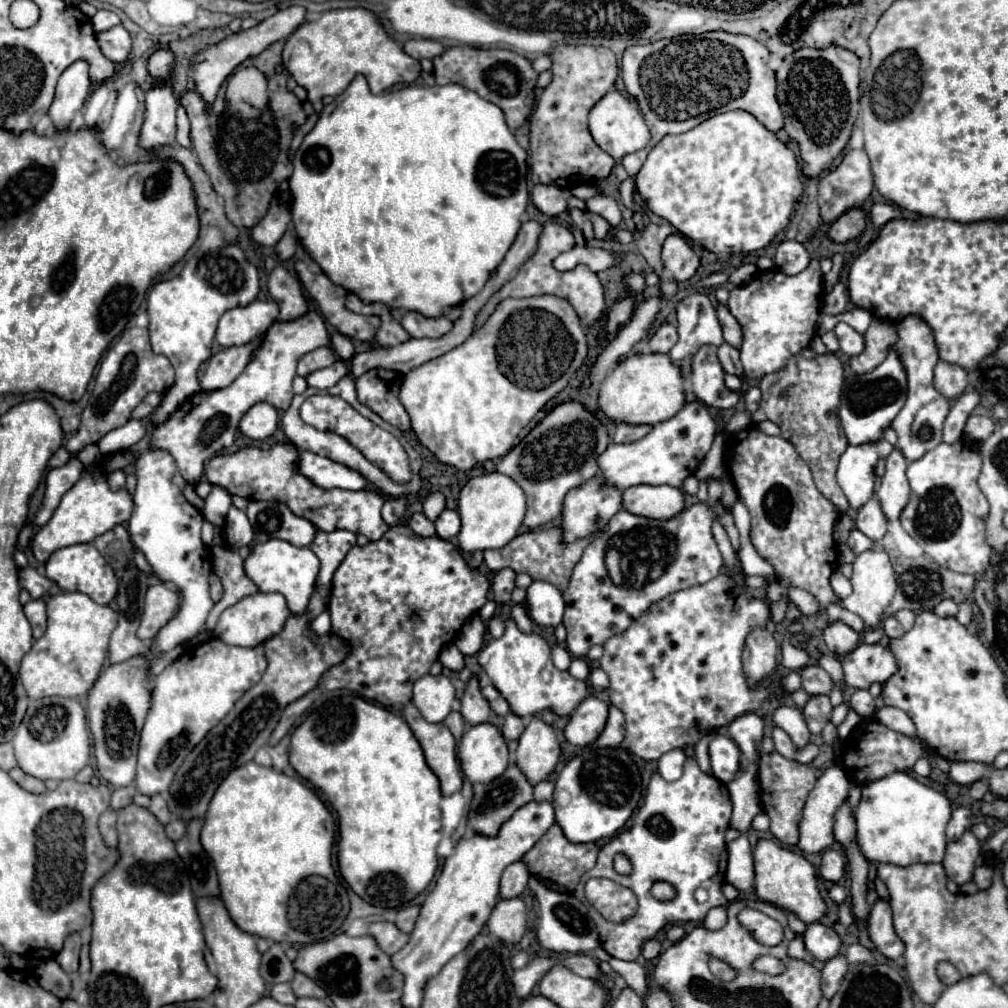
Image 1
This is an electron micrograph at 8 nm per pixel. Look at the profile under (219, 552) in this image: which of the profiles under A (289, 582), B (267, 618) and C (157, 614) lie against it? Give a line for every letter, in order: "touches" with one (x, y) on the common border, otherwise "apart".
A: touches (250, 577)
B: touches (231, 605)
C: apart

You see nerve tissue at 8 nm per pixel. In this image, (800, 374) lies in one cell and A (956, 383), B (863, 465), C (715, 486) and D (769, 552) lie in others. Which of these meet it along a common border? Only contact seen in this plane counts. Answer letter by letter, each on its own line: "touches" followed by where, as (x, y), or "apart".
A: apart
B: touches (838, 482)
C: apart
D: touches (811, 473)

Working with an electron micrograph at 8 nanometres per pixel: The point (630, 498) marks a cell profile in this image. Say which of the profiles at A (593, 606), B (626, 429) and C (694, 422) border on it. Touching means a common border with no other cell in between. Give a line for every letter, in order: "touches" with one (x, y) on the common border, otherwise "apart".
A: touches (650, 517)
B: apart
C: touches (651, 485)

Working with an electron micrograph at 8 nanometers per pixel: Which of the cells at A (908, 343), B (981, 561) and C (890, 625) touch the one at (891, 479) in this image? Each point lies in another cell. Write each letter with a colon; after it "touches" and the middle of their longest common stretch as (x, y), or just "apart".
A: touches (902, 453)
B: touches (909, 490)
C: apart

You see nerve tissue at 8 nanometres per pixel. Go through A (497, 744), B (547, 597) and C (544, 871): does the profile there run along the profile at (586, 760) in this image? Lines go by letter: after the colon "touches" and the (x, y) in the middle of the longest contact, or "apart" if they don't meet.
A: apart
B: apart
C: touches (573, 841)

